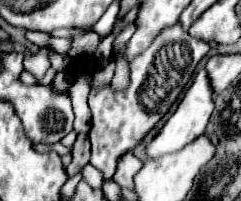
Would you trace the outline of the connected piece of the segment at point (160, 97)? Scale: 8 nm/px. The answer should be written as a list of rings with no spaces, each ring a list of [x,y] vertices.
[[[179,24],[165,28],[153,44],[141,52],[131,66],[131,86],[125,92],[113,92],[111,88],[103,88],[89,94],[89,108],[93,112],[91,118],[91,164],[99,168],[105,178],[111,178],[117,166],[117,158],[135,148],[135,144],[163,118],[163,114],[171,108],[183,88],[189,84],[195,66],[209,52],[209,44],[189,36]]]

